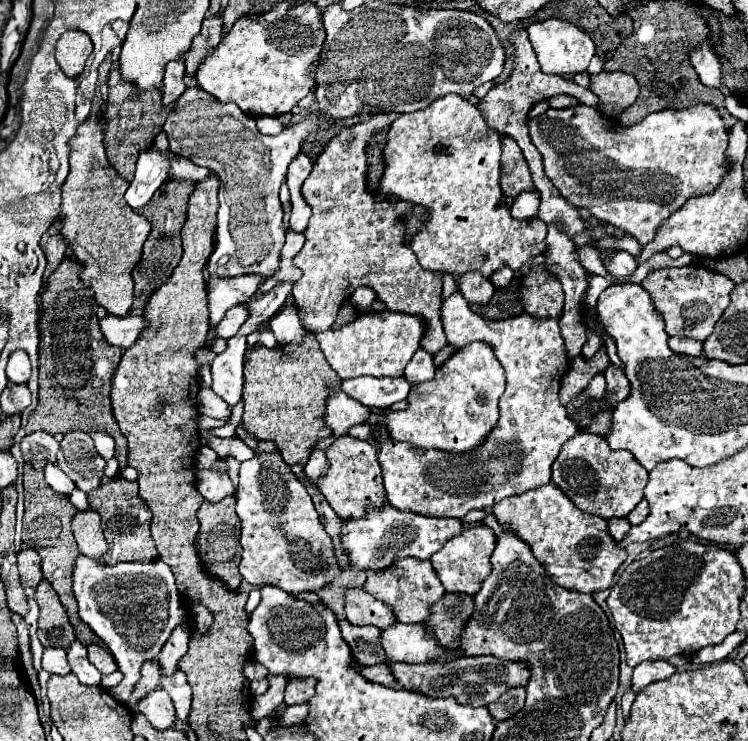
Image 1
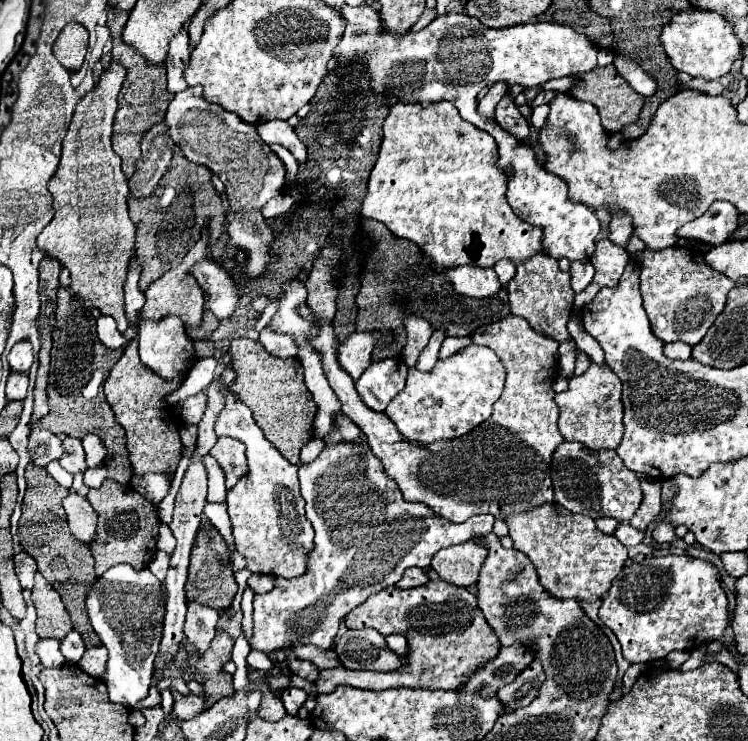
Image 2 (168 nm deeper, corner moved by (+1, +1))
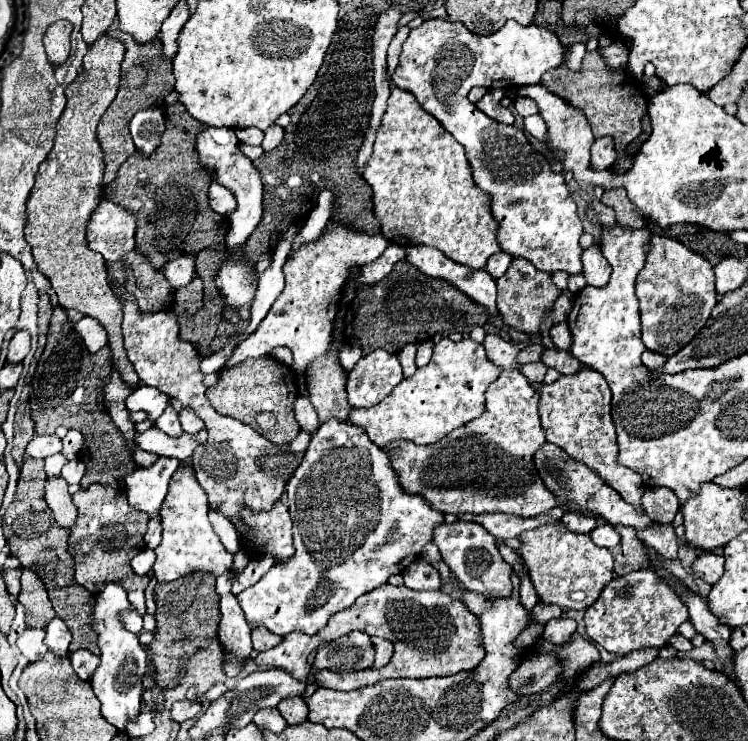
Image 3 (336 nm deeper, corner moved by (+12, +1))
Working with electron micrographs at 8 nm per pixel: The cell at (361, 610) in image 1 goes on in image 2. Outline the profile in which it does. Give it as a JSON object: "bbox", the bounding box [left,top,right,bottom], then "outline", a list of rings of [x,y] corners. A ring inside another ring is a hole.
{"bbox":[287,581,499,693],"outline":[[[429,581],[427,585],[415,589],[397,589],[387,587],[371,595],[365,603],[357,605],[347,617],[345,623],[349,629],[373,627],[381,635],[399,633],[407,637],[409,643],[409,661],[397,671],[376,672],[348,670],[344,667],[321,670],[310,661],[291,659],[287,661],[289,669],[310,682],[315,682],[317,693],[329,693],[339,685],[353,685],[361,689],[393,689],[393,687],[411,687],[411,689],[457,689],[465,683],[467,677],[479,669],[483,663],[493,659],[499,653],[499,641],[493,629],[487,625],[481,609],[477,607],[477,597],[463,587],[449,585],[445,581]]]}

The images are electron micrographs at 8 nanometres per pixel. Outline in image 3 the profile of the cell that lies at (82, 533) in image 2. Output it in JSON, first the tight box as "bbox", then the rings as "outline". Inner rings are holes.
{"bbox":[44,477,76,529],"outline":[[[50,477],[46,481],[44,499],[46,499],[48,507],[52,509],[58,525],[68,529],[68,525],[72,525],[76,521],[76,507],[68,493],[68,483],[62,477]]]}

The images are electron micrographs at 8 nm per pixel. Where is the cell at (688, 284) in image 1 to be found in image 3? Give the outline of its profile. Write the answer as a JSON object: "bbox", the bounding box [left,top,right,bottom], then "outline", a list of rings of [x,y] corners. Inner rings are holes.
{"bbox":[636,235,718,357],"outline":[[[652,235],[650,245],[652,247],[650,247],[646,265],[638,273],[638,281],[636,281],[636,297],[640,301],[640,319],[642,319],[642,341],[650,351],[664,353],[666,357],[670,357],[670,355],[678,353],[682,347],[686,347],[708,321],[712,307],[716,305],[716,297],[718,297],[716,287],[714,287],[716,277],[712,273],[710,261],[706,261],[702,255],[686,249],[676,239]]]}

